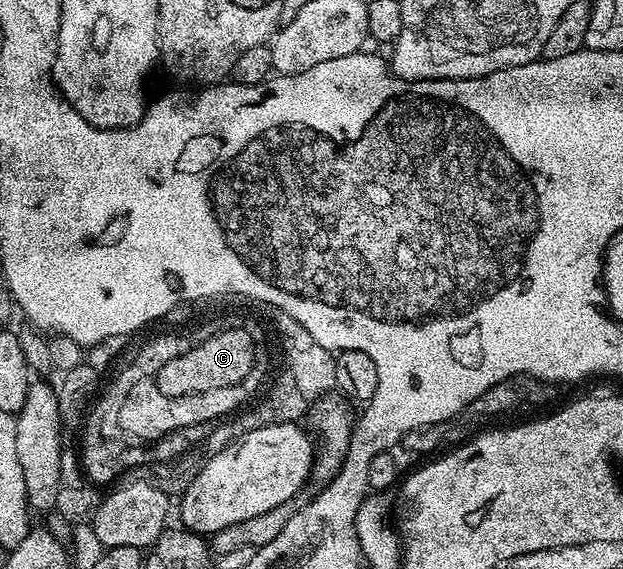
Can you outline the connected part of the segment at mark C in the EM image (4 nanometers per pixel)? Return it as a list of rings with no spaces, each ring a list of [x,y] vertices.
[[[230,331],[208,336],[202,344],[175,356],[160,368],[162,390],[174,396],[188,396],[196,392],[209,392],[211,388],[225,388],[248,376],[251,358],[250,339],[246,334]]]

